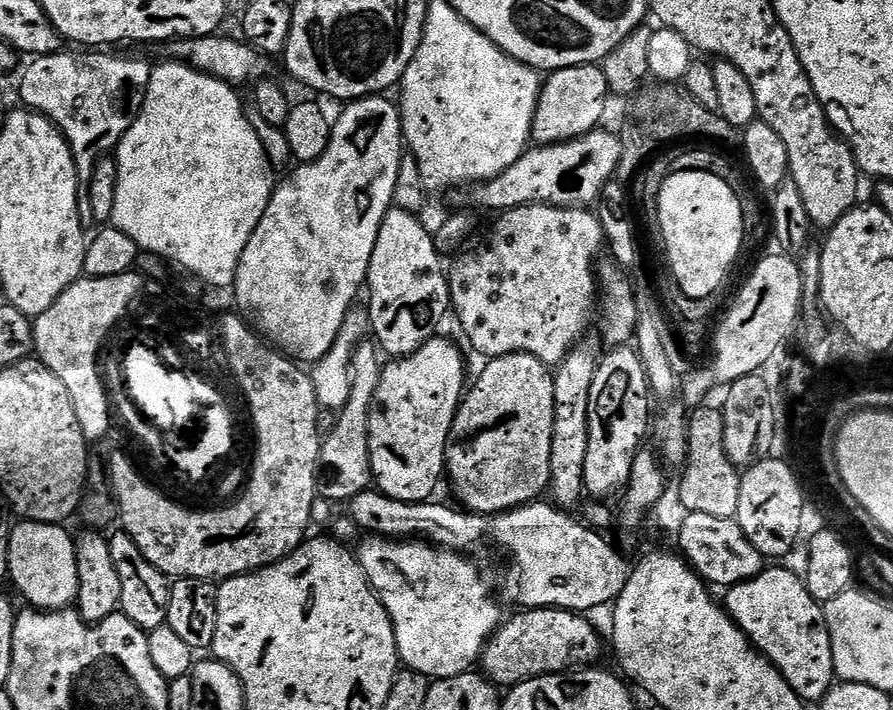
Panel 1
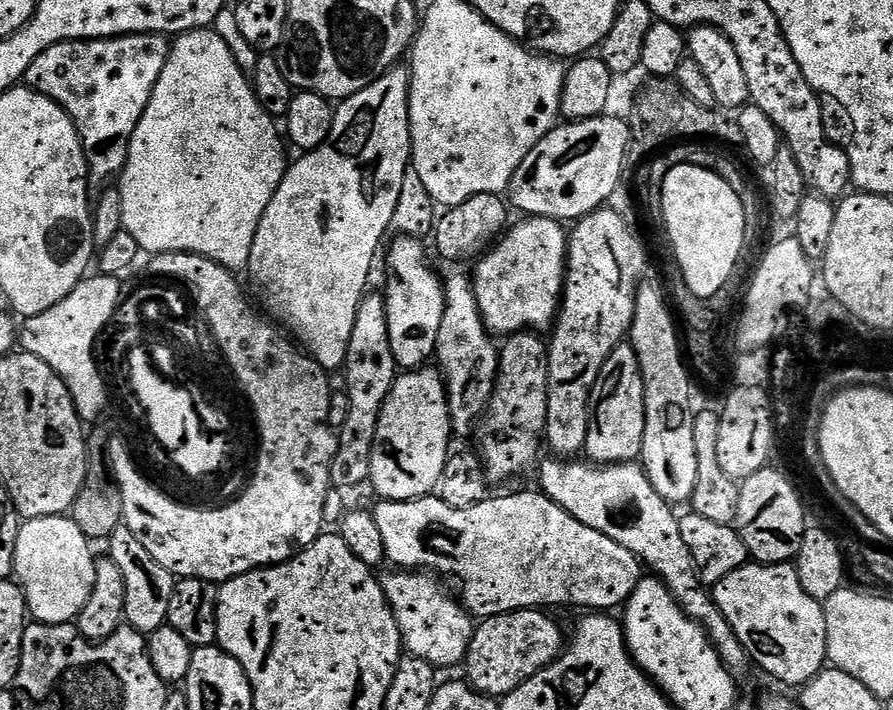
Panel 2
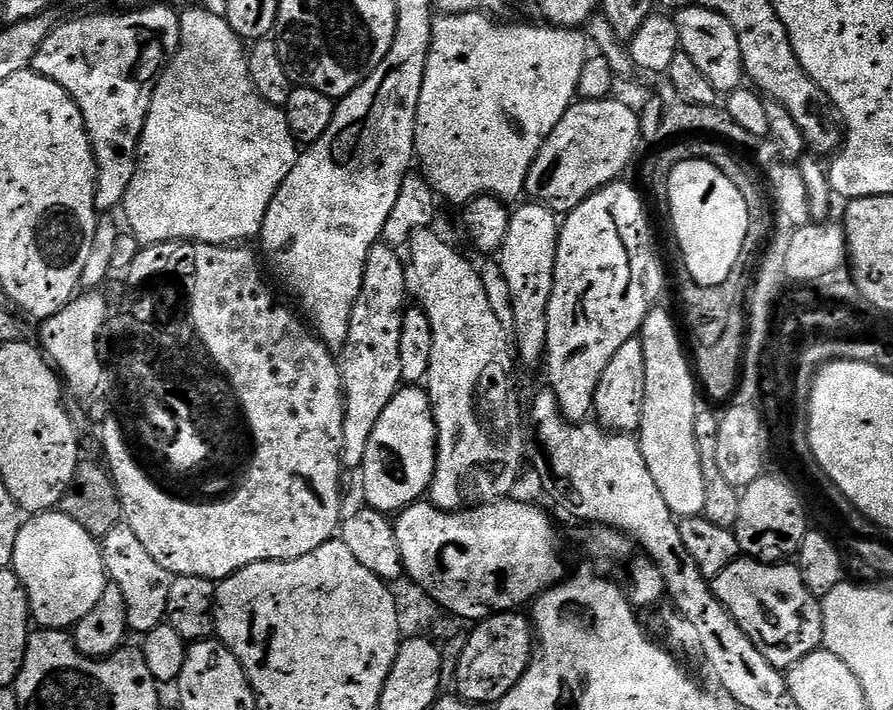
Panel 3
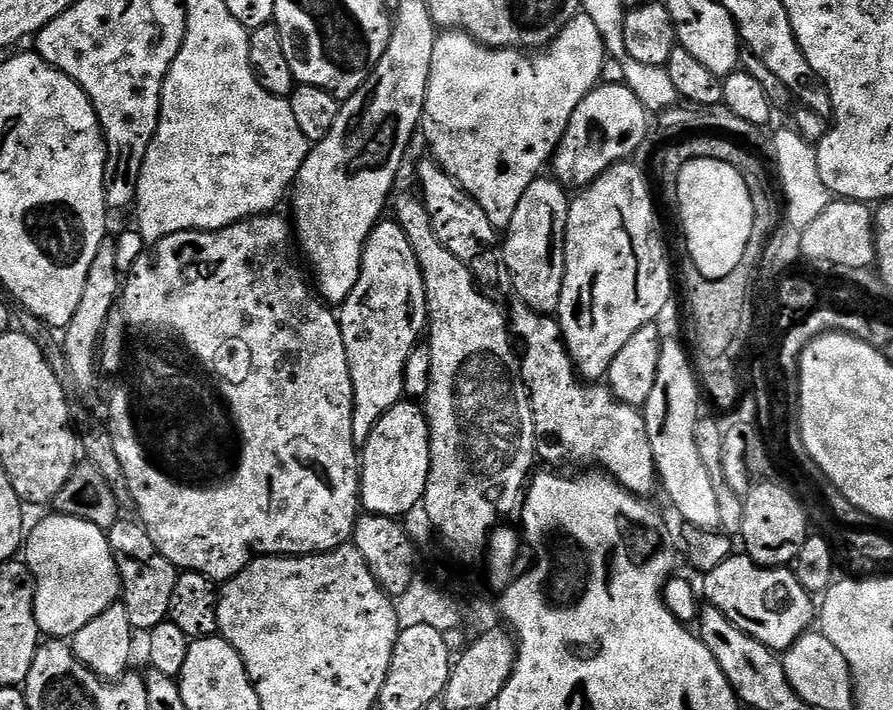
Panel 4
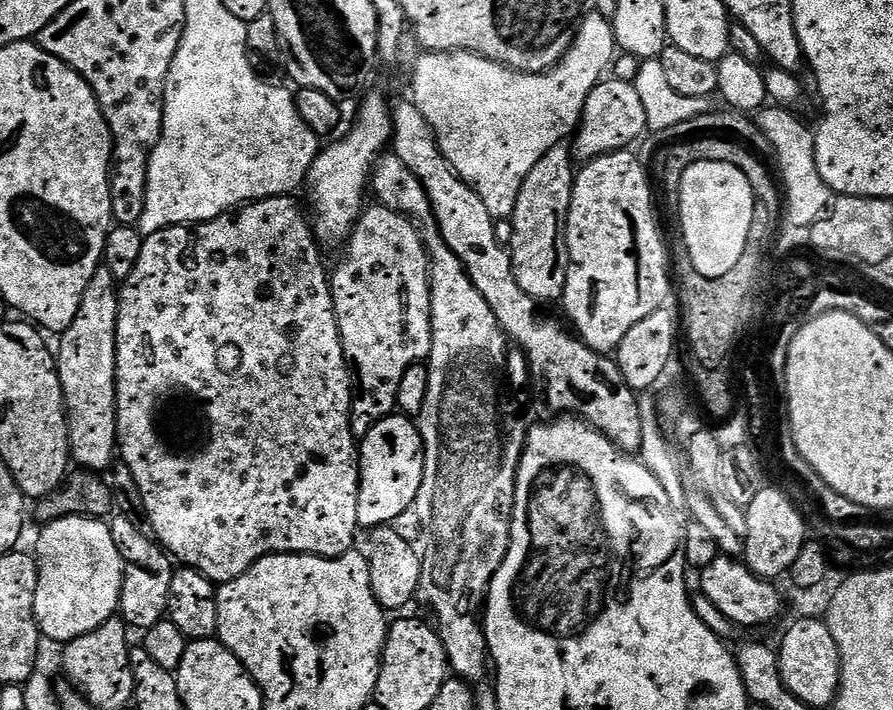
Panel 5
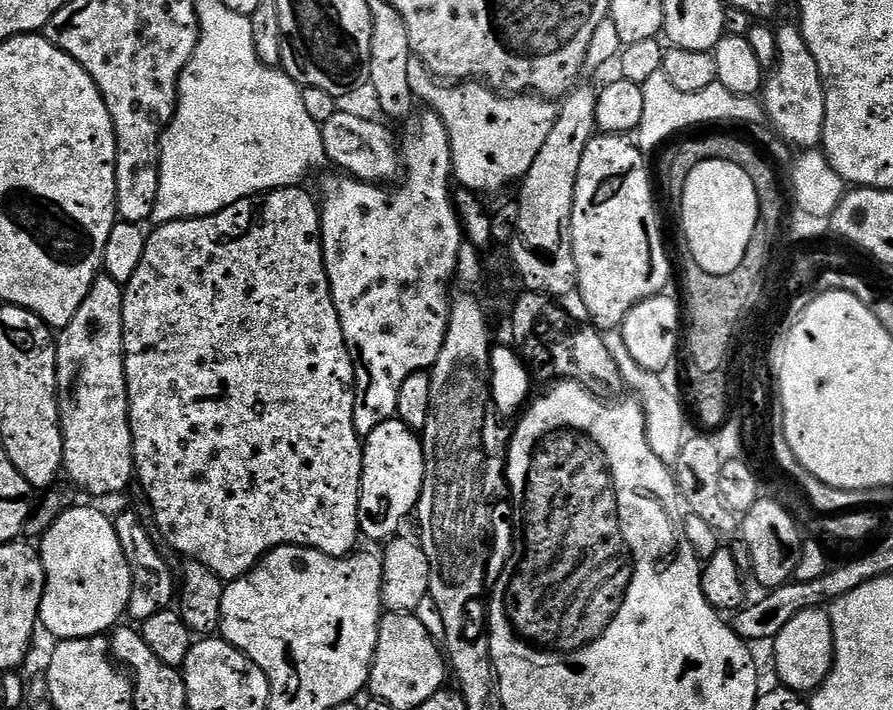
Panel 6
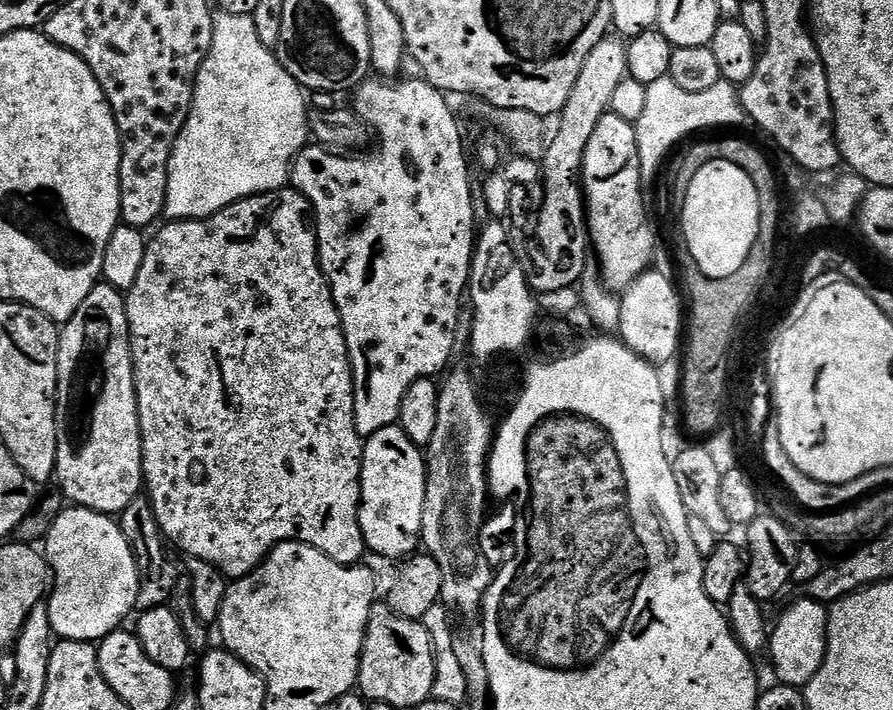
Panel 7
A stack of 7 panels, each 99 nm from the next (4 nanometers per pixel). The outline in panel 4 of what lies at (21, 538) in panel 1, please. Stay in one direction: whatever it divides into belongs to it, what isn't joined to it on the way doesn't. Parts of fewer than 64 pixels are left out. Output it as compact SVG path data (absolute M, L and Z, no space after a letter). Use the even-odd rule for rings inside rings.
M51 515L41 524L33 528L31 525L22 549L22 560L28 565L36 586L36 625L45 637L70 638L78 634L90 618L98 618L98 614L117 603L121 595L120 575L105 529L94 526L94 522L82 522L82 518Z

